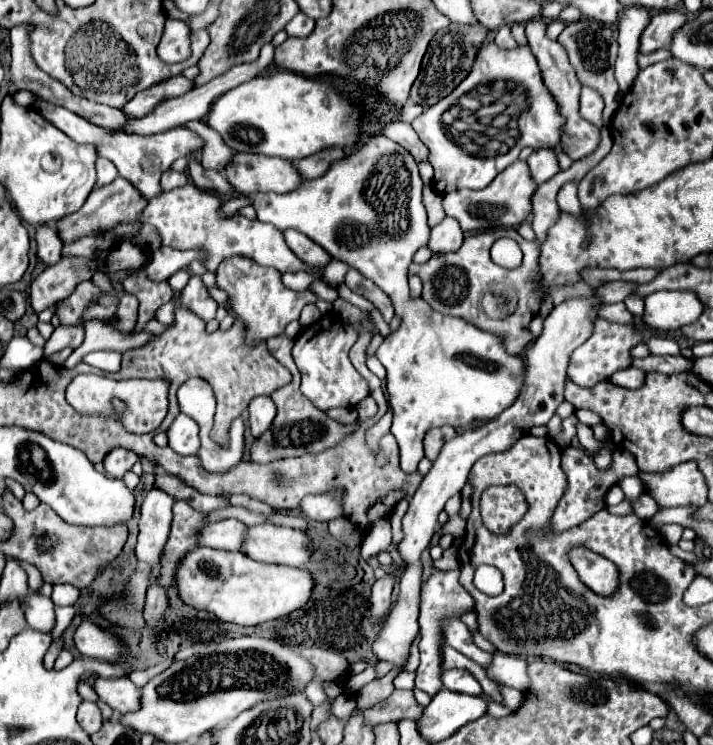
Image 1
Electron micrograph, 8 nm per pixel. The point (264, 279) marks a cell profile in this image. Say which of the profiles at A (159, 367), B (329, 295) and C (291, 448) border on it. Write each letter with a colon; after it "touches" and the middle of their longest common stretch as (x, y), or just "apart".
A: touches (245, 343)
B: touches (321, 298)
C: touches (274, 336)

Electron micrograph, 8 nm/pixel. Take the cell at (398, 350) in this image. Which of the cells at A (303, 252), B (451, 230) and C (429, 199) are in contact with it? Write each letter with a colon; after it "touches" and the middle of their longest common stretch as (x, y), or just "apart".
A: touches (311, 240)
B: touches (428, 238)
C: touches (425, 208)

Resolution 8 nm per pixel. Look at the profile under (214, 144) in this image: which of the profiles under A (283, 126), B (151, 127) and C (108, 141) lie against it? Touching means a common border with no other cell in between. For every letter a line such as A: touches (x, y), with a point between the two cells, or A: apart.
A: touches (218, 135)
B: touches (192, 120)
C: touches (194, 135)

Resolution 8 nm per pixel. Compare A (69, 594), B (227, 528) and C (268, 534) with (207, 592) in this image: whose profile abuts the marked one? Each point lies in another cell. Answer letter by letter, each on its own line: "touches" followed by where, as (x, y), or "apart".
A: apart
B: touches (218, 548)
C: touches (268, 562)

